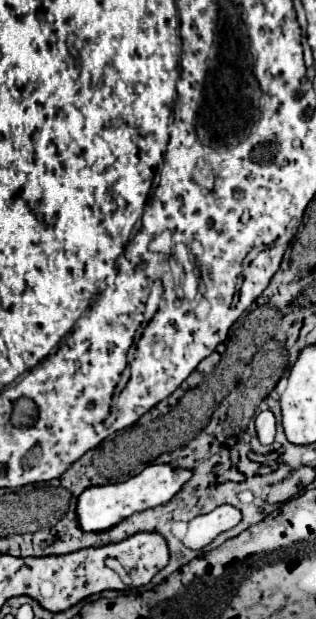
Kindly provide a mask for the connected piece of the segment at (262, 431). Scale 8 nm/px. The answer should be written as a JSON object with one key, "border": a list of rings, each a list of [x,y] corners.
{"border":[[[265,410],[258,414],[256,418],[256,434],[262,444],[272,444],[274,434],[276,434],[276,420],[270,410]]]}

